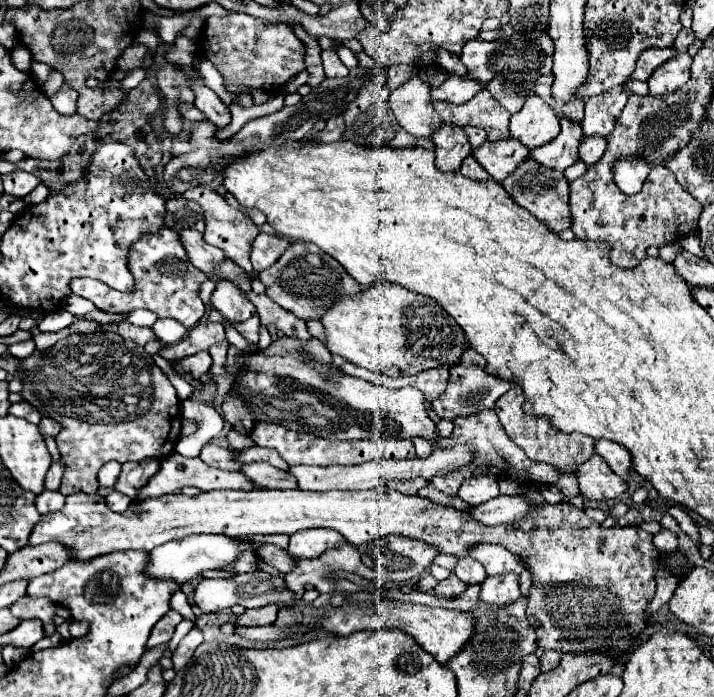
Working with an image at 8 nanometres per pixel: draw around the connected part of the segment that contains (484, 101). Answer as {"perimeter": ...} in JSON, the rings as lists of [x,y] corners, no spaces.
{"perimeter":[[[480,90],[466,104],[454,105],[449,102],[434,102],[438,116],[444,124],[458,126],[480,126],[486,130],[488,140],[504,140],[508,138],[508,118],[510,114],[487,91]]]}

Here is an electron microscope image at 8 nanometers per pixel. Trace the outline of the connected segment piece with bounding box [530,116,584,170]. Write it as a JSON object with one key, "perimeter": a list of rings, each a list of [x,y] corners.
{"perimeter":[[[560,116],[560,126],[562,130],[556,136],[556,140],[540,148],[534,148],[530,156],[532,160],[544,164],[546,168],[566,170],[568,166],[578,162],[578,146],[580,146],[580,138],[584,138],[584,132],[580,124],[574,124],[566,116]]]}

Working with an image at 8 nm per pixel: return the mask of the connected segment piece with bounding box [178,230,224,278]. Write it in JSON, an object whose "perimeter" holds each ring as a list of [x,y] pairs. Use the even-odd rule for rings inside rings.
{"perimeter":[[[182,230],[178,234],[180,234],[180,240],[182,240],[182,244],[188,252],[188,260],[198,270],[202,270],[208,278],[212,278],[212,268],[220,260],[224,260],[224,252],[220,252],[220,248],[216,248],[216,246],[206,244],[202,234],[196,232],[196,230]]]}

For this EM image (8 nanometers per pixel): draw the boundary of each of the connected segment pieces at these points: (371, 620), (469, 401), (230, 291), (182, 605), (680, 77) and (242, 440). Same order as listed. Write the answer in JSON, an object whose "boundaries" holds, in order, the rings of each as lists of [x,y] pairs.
{"boundaries":[[[[388,600],[388,602],[380,602],[380,604],[370,604],[370,602],[362,602],[362,604],[348,604],[348,606],[340,606],[340,608],[308,608],[304,602],[292,608],[284,608],[284,612],[280,612],[276,624],[278,626],[290,626],[290,624],[308,624],[314,622],[316,618],[322,620],[318,622],[318,626],[324,626],[328,632],[338,634],[338,636],[348,636],[356,630],[378,630],[378,628],[400,628],[406,634],[414,636],[416,642],[430,652],[440,664],[446,664],[448,660],[452,660],[458,652],[462,652],[462,648],[466,646],[468,638],[472,638],[476,622],[470,614],[460,612],[460,610],[446,610],[446,608],[432,608],[432,606],[418,606],[418,604],[410,604],[410,602],[400,602],[400,600]]],[[[468,348],[464,352],[464,356],[458,360],[456,366],[450,368],[450,380],[448,380],[448,388],[442,396],[438,396],[432,402],[432,410],[442,418],[442,420],[454,420],[458,416],[472,416],[472,414],[480,414],[482,410],[492,410],[496,400],[506,394],[514,384],[506,382],[494,374],[488,374],[484,370],[484,360],[482,356],[474,350]]],[[[220,280],[216,284],[216,290],[210,302],[222,314],[222,318],[228,320],[230,324],[246,322],[248,318],[256,314],[256,308],[252,308],[252,304],[244,300],[244,294],[236,288],[236,284],[228,284],[226,280]]],[[[178,590],[178,592],[174,592],[174,594],[170,596],[170,608],[172,608],[174,612],[178,612],[184,620],[196,622],[196,616],[194,616],[194,612],[192,612],[192,606],[190,606],[190,602],[188,602],[188,598],[186,598],[186,594],[184,594],[182,590]]],[[[680,52],[676,60],[668,60],[668,64],[662,64],[648,80],[650,94],[666,96],[682,88],[690,80],[690,62],[692,58],[686,52]]],[[[230,430],[228,440],[230,440],[230,446],[236,448],[236,450],[242,450],[242,448],[248,448],[248,446],[256,446],[256,442],[252,442],[252,438],[242,436],[242,434],[236,432],[236,430]]]]}

